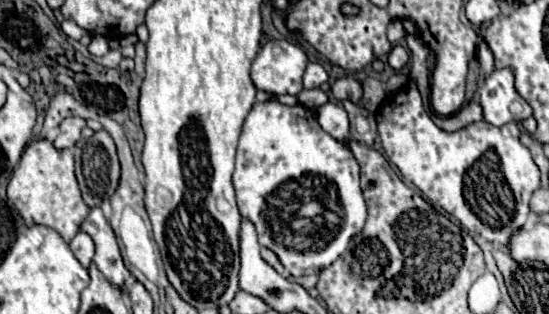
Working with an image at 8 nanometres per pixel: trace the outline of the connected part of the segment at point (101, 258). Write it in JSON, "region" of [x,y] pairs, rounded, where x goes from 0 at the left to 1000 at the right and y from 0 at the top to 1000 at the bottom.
{"region":[[[168,659],[164,685],[149,710],[149,736],[160,742],[175,780],[175,806],[171,806],[168,838],[182,857],[182,869],[189,876],[189,889],[197,901],[204,901],[226,927],[237,863],[230,857],[230,844],[222,831],[211,748],[208,748],[208,736],[204,736],[200,710],[193,704],[182,659]]]}

